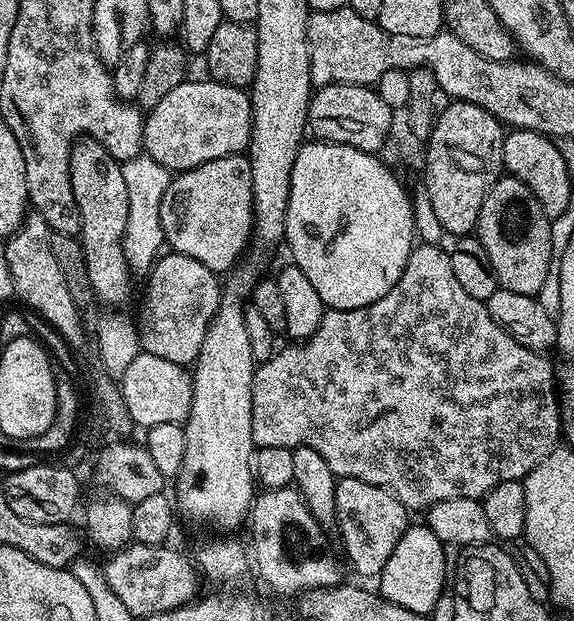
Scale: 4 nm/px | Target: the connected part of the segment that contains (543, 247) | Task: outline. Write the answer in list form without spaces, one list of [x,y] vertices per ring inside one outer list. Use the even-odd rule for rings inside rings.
[[[503,175],[491,191],[487,191],[487,199],[483,199],[483,207],[479,207],[475,236],[483,243],[483,251],[487,251],[491,267],[495,267],[500,288],[536,297],[551,267],[550,220],[527,183],[519,183],[519,179]]]

